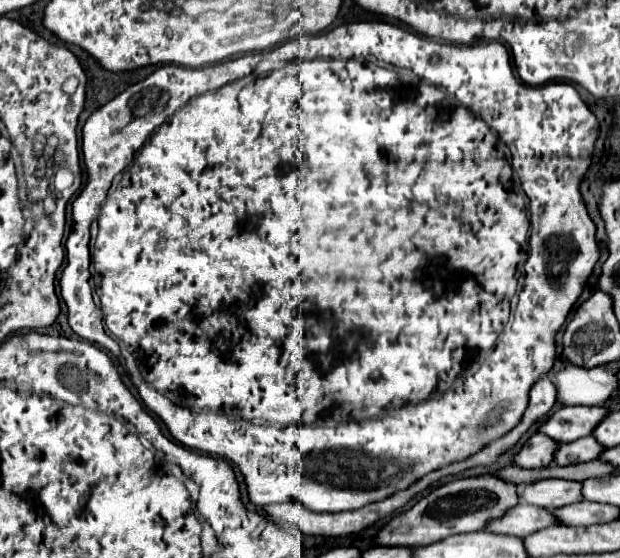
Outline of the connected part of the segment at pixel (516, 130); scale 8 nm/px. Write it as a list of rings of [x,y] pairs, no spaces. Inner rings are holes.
[[[381,19],[341,24],[325,34],[303,36],[293,42],[285,42],[269,53],[249,54],[241,58],[239,54],[235,54],[203,68],[161,66],[151,76],[129,86],[111,102],[95,110],[83,126],[81,152],[87,180],[79,196],[71,204],[73,234],[69,234],[65,242],[67,264],[63,266],[59,280],[61,298],[67,306],[69,326],[79,338],[99,344],[113,354],[119,354],[119,344],[111,342],[103,328],[105,322],[107,330],[117,340],[121,340],[131,354],[135,354],[143,380],[161,392],[157,394],[145,382],[139,382],[137,392],[145,406],[165,422],[171,436],[183,446],[195,446],[205,454],[227,458],[235,466],[239,466],[241,474],[245,476],[251,502],[261,506],[267,506],[271,502],[301,502],[305,508],[315,512],[359,510],[359,506],[381,502],[383,498],[389,498],[391,494],[411,486],[411,482],[417,482],[423,474],[429,474],[431,470],[439,470],[443,466],[449,466],[451,462],[467,460],[471,454],[477,454],[483,446],[487,446],[487,442],[501,438],[503,434],[507,434],[507,430],[519,424],[519,418],[529,404],[531,386],[555,364],[555,336],[565,324],[571,306],[581,296],[587,278],[591,276],[593,266],[599,260],[595,224],[589,218],[587,206],[579,190],[581,180],[591,166],[597,138],[597,118],[579,98],[577,90],[565,82],[551,82],[541,88],[519,82],[513,76],[509,52],[503,44],[487,42],[479,46],[453,46],[427,36],[419,36]],[[415,44],[419,58],[413,58]],[[311,58],[355,58],[359,62]],[[266,59],[271,59],[281,68],[259,71],[259,63],[264,63]],[[371,62],[393,64],[395,68],[377,66]],[[495,132],[507,146],[501,144]],[[511,156],[513,170],[519,174],[523,190],[531,200],[529,260],[527,206],[525,196],[519,190],[515,172],[511,170]],[[95,218],[99,220],[99,234],[91,254],[95,266],[93,282],[97,286],[103,314],[99,314],[99,308],[93,302],[87,270],[91,262],[87,250],[89,226]],[[291,262],[299,262],[299,270],[295,270],[295,274],[291,274]],[[519,278],[523,278],[523,290],[519,294],[515,316],[513,320],[509,320],[509,306],[513,294],[517,292]],[[169,398],[183,406],[173,404]]]

